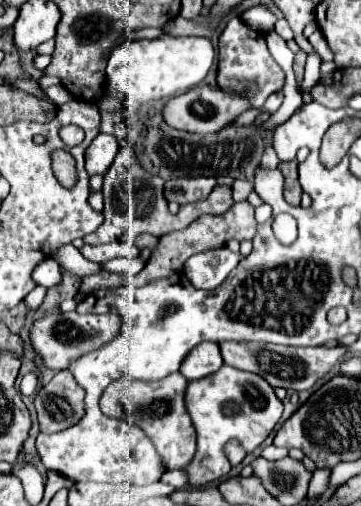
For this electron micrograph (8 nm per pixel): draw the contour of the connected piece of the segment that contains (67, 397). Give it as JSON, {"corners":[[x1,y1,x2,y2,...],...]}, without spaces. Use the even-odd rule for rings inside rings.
{"corners":[[68,369,58,371,52,381,38,391,34,405,42,433,56,433,74,427,86,413,84,389]]}

